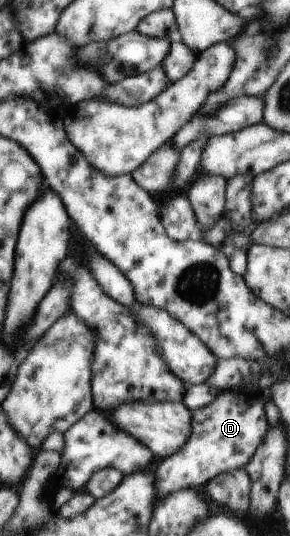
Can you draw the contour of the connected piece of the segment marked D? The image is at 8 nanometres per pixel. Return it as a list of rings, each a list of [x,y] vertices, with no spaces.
[[[246,386],[242,389],[223,390],[206,407],[192,412],[192,433],[178,453],[164,459],[153,475],[155,503],[172,492],[190,487],[200,487],[221,474],[239,470],[252,459],[260,445],[269,419],[265,403],[271,400],[267,387]]]

